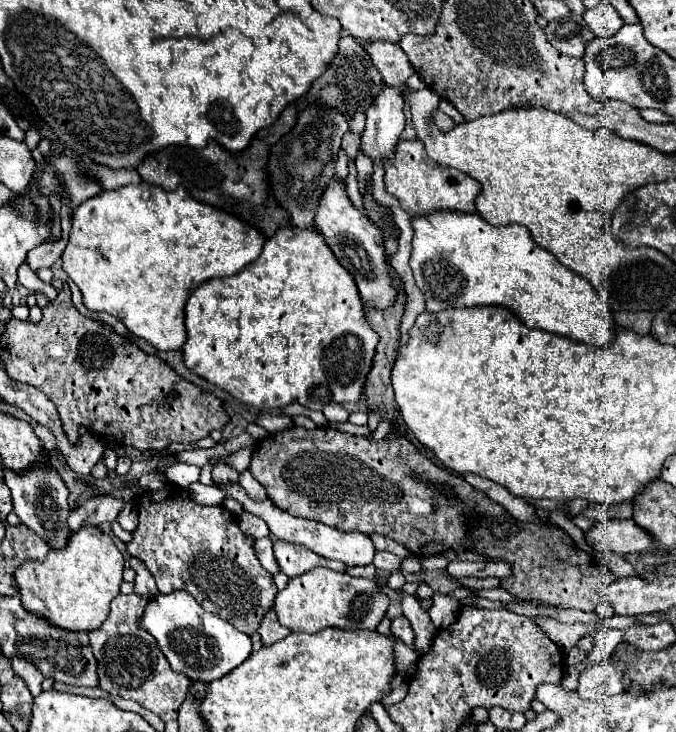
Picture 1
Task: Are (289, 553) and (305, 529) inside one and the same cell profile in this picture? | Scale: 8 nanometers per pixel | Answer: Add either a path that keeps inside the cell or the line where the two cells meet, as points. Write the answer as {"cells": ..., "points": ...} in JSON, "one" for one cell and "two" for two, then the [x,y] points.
{"cells":"two","points":[[279,539],[285,540],[285,542],[292,542],[293,544],[300,544],[323,558],[341,561],[348,567]]}

